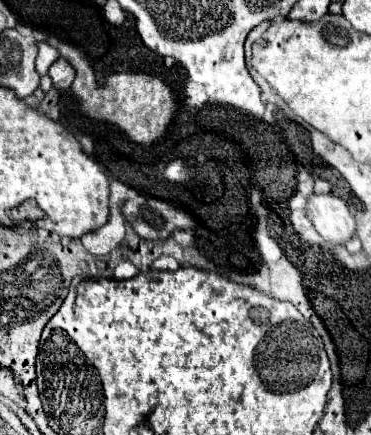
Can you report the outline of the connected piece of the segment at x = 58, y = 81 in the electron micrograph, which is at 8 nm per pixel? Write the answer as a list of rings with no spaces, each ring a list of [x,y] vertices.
[[[59,58],[51,68],[49,68],[49,76],[53,80],[53,86],[57,90],[69,90],[73,78],[75,78],[75,70],[69,66],[69,62],[65,58]]]

